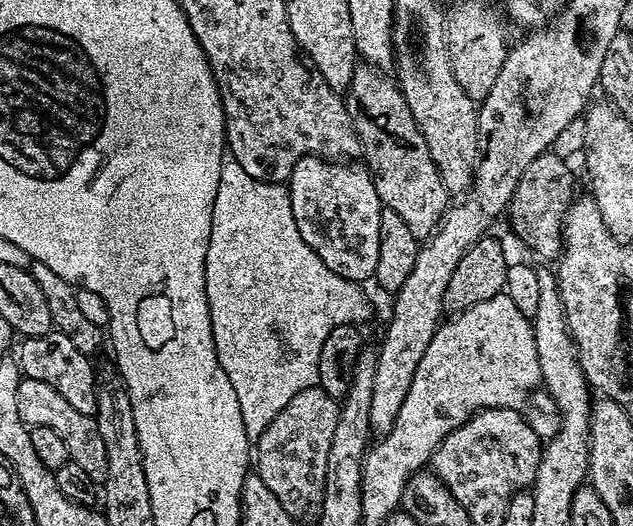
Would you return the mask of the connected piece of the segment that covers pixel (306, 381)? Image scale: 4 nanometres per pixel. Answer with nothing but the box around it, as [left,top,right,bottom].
[205,159,369,439]

